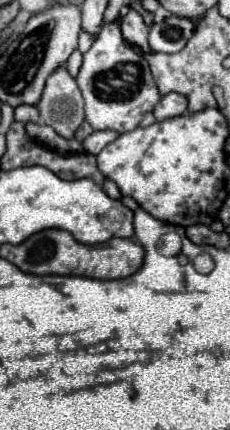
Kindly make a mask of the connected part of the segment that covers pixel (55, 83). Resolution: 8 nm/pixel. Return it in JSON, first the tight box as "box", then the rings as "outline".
{"box":[39,66,85,138],"outline":[[[61,66],[47,78],[41,102],[39,102],[41,118],[47,126],[51,126],[59,136],[73,138],[75,130],[85,120],[83,114],[83,98],[77,88],[77,82],[69,76],[67,68]]]}

